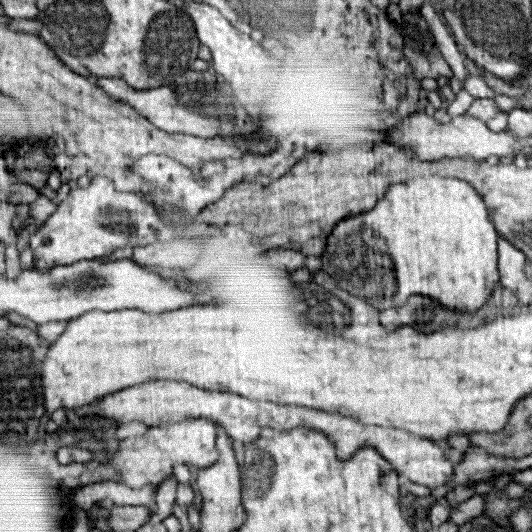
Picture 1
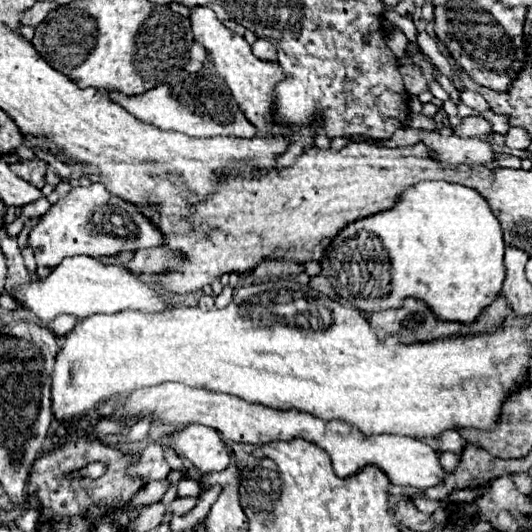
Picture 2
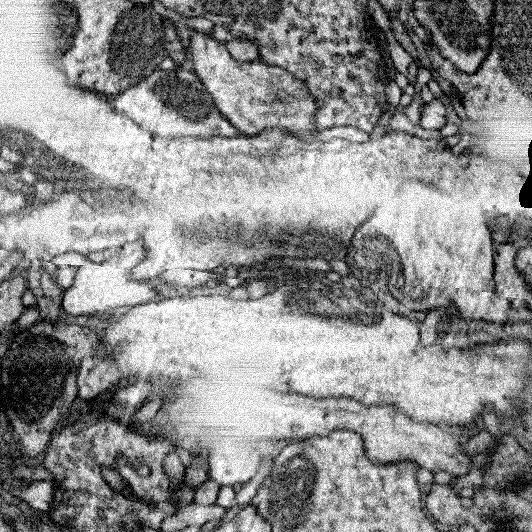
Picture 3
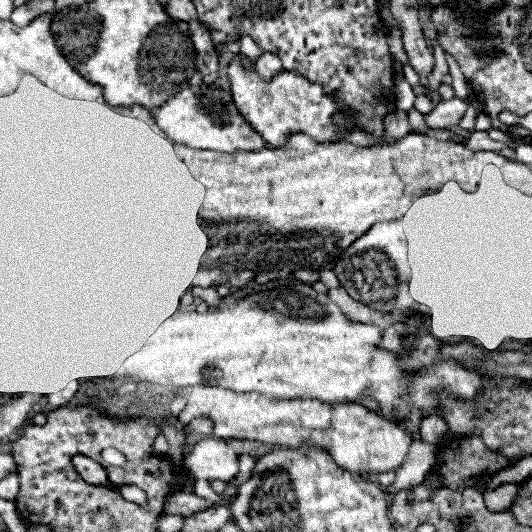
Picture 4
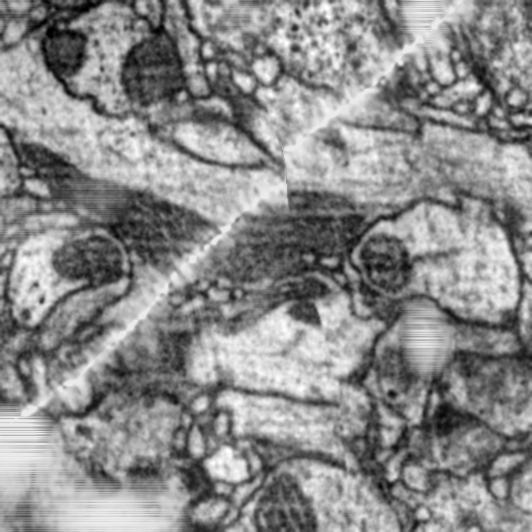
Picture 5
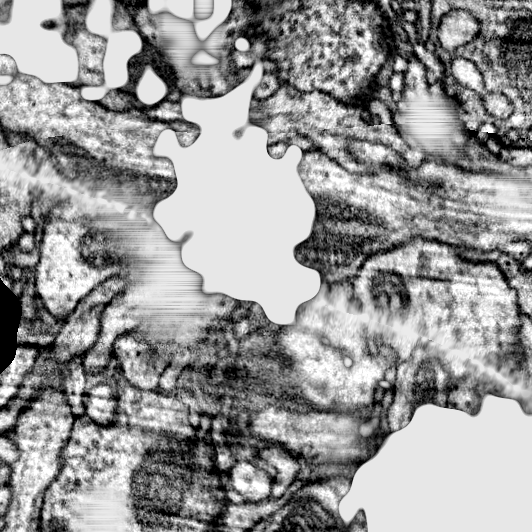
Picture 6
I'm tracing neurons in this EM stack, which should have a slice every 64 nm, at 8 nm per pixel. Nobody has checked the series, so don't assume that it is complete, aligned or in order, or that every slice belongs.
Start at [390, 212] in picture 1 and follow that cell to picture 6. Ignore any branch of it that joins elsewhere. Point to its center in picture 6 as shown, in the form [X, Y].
[467, 304]

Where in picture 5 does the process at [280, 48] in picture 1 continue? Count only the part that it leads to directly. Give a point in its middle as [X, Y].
[266, 67]

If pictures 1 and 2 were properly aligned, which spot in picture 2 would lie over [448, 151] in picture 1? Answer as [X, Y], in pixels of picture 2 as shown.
[454, 157]

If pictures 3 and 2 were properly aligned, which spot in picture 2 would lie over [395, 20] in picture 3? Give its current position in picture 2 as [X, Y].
[413, 35]

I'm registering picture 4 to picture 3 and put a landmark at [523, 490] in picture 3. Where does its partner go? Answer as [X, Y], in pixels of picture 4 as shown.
[484, 488]

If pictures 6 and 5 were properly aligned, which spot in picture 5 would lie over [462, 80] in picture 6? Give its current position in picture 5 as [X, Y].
[485, 50]

